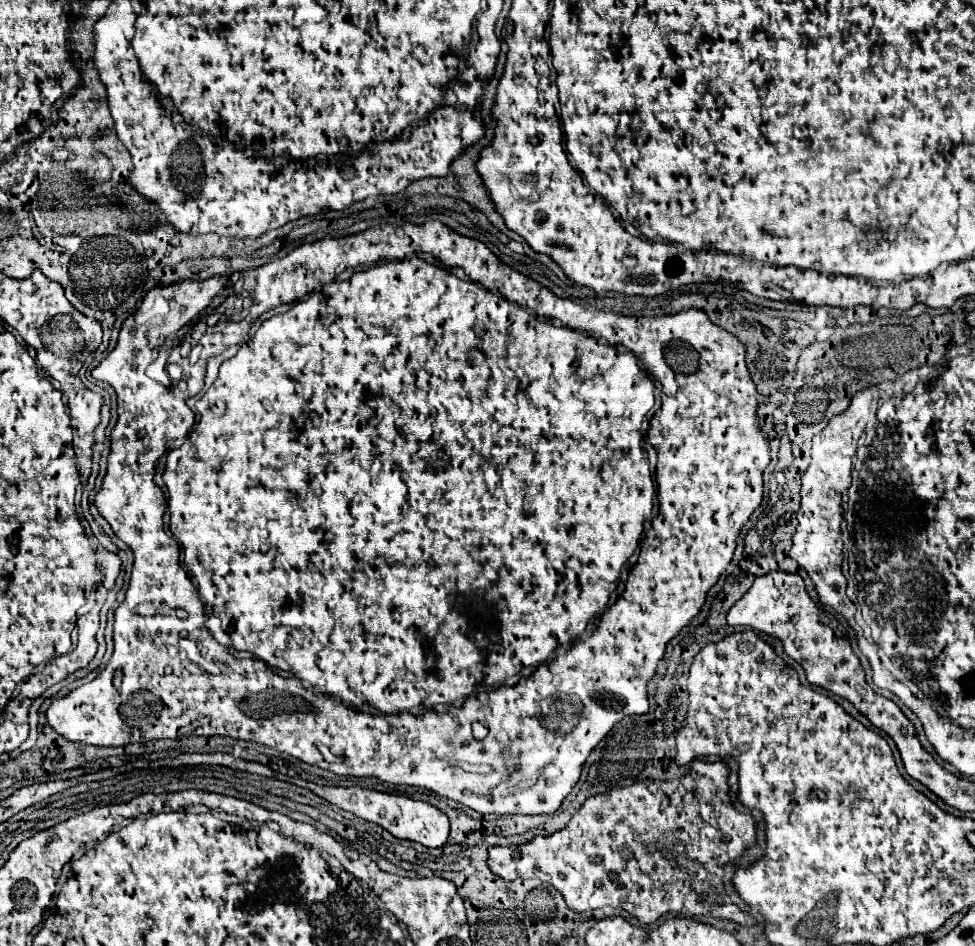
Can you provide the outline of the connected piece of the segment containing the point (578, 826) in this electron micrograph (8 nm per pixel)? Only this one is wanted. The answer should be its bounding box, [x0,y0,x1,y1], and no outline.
[488,760,756,924]

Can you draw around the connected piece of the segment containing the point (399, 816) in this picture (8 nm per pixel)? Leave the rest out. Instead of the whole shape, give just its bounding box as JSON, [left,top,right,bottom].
[290,778,450,848]

